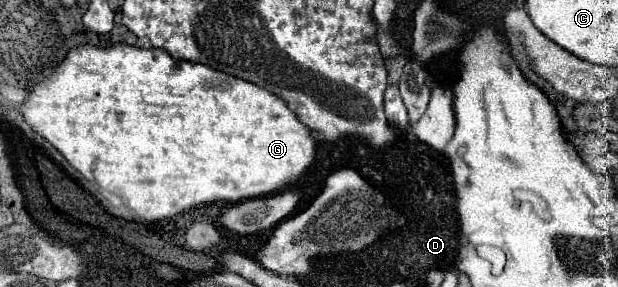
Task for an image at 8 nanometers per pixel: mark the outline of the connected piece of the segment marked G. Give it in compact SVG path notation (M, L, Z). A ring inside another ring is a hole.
M82 43L74 49L70 49L68 55L64 57L64 61L52 71L50 77L44 77L44 79L28 85L28 95L26 95L24 103L20 105L20 113L22 113L24 121L32 127L32 131L42 135L76 171L80 171L84 175L86 181L88 181L88 171L92 171L94 187L112 205L128 207L132 213L136 213L136 217L140 221L146 221L146 223L174 217L176 213L202 205L202 203L214 203L214 201L236 203L236 201L242 201L248 197L282 191L284 187L292 187L304 175L304 171L314 163L314 157L316 157L316 139L310 133L310 129L306 129L294 117L294 113L290 113L290 109L286 109L284 101L278 101L278 97L272 97L272 93L266 93L266 89L262 89L258 85L250 85L248 81L242 81L238 77L218 73L218 71L210 69L208 65L190 65L188 61L176 63L162 49L140 49L140 47L132 47L126 43L112 45L106 49L90 45L90 43Z

